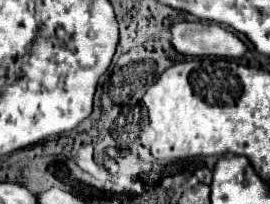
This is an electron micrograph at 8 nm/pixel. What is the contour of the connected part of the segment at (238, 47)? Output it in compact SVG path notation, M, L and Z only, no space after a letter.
M181 21L171 27L171 45L177 53L193 57L241 57L245 45L217 23Z

